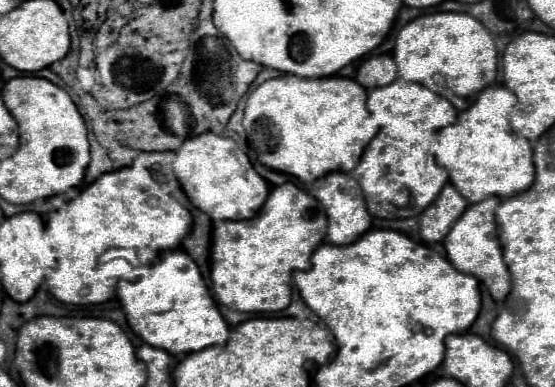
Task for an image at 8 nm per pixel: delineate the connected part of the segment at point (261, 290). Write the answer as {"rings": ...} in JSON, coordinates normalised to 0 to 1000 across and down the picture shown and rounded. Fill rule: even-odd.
{"rings":[[[517,468],[492,483],[470,545],[456,566],[438,571],[391,571],[382,599],[378,729],[395,783],[445,809],[506,804],[524,778],[524,705],[532,695],[557,695],[564,643],[582,623],[589,597],[589,556],[582,530],[557,499],[542,494],[532,473]]]}

